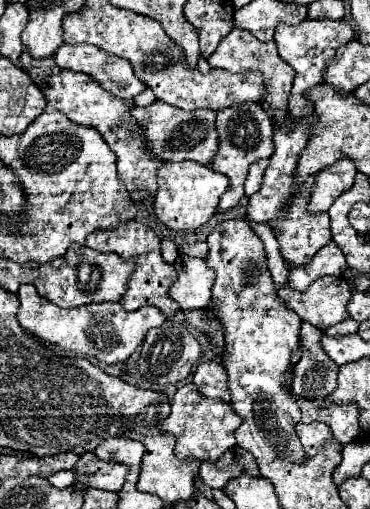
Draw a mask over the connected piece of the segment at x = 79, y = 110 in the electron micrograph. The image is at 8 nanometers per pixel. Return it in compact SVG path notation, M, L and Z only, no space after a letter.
M61 71L59 75L47 77L39 83L39 87L45 95L45 101L53 109L63 113L73 123L93 125L103 135L107 145L117 155L119 177L135 203L153 197L153 193L157 191L157 169L163 161L157 161L157 157L149 157L149 153L145 153L145 137L141 137L141 129L137 129L137 121L133 121L129 113L129 109L133 107L131 101L127 103L117 101L117 97L109 97L109 93L105 93L105 89L101 89L101 85L97 85L91 77L73 71Z

